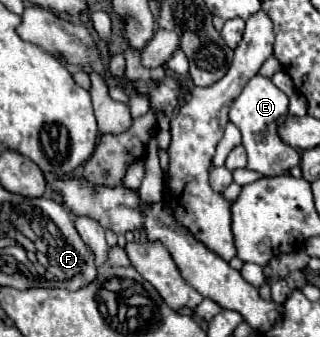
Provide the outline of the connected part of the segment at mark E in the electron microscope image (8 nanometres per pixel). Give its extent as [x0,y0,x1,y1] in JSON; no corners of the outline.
[229,75,301,177]

